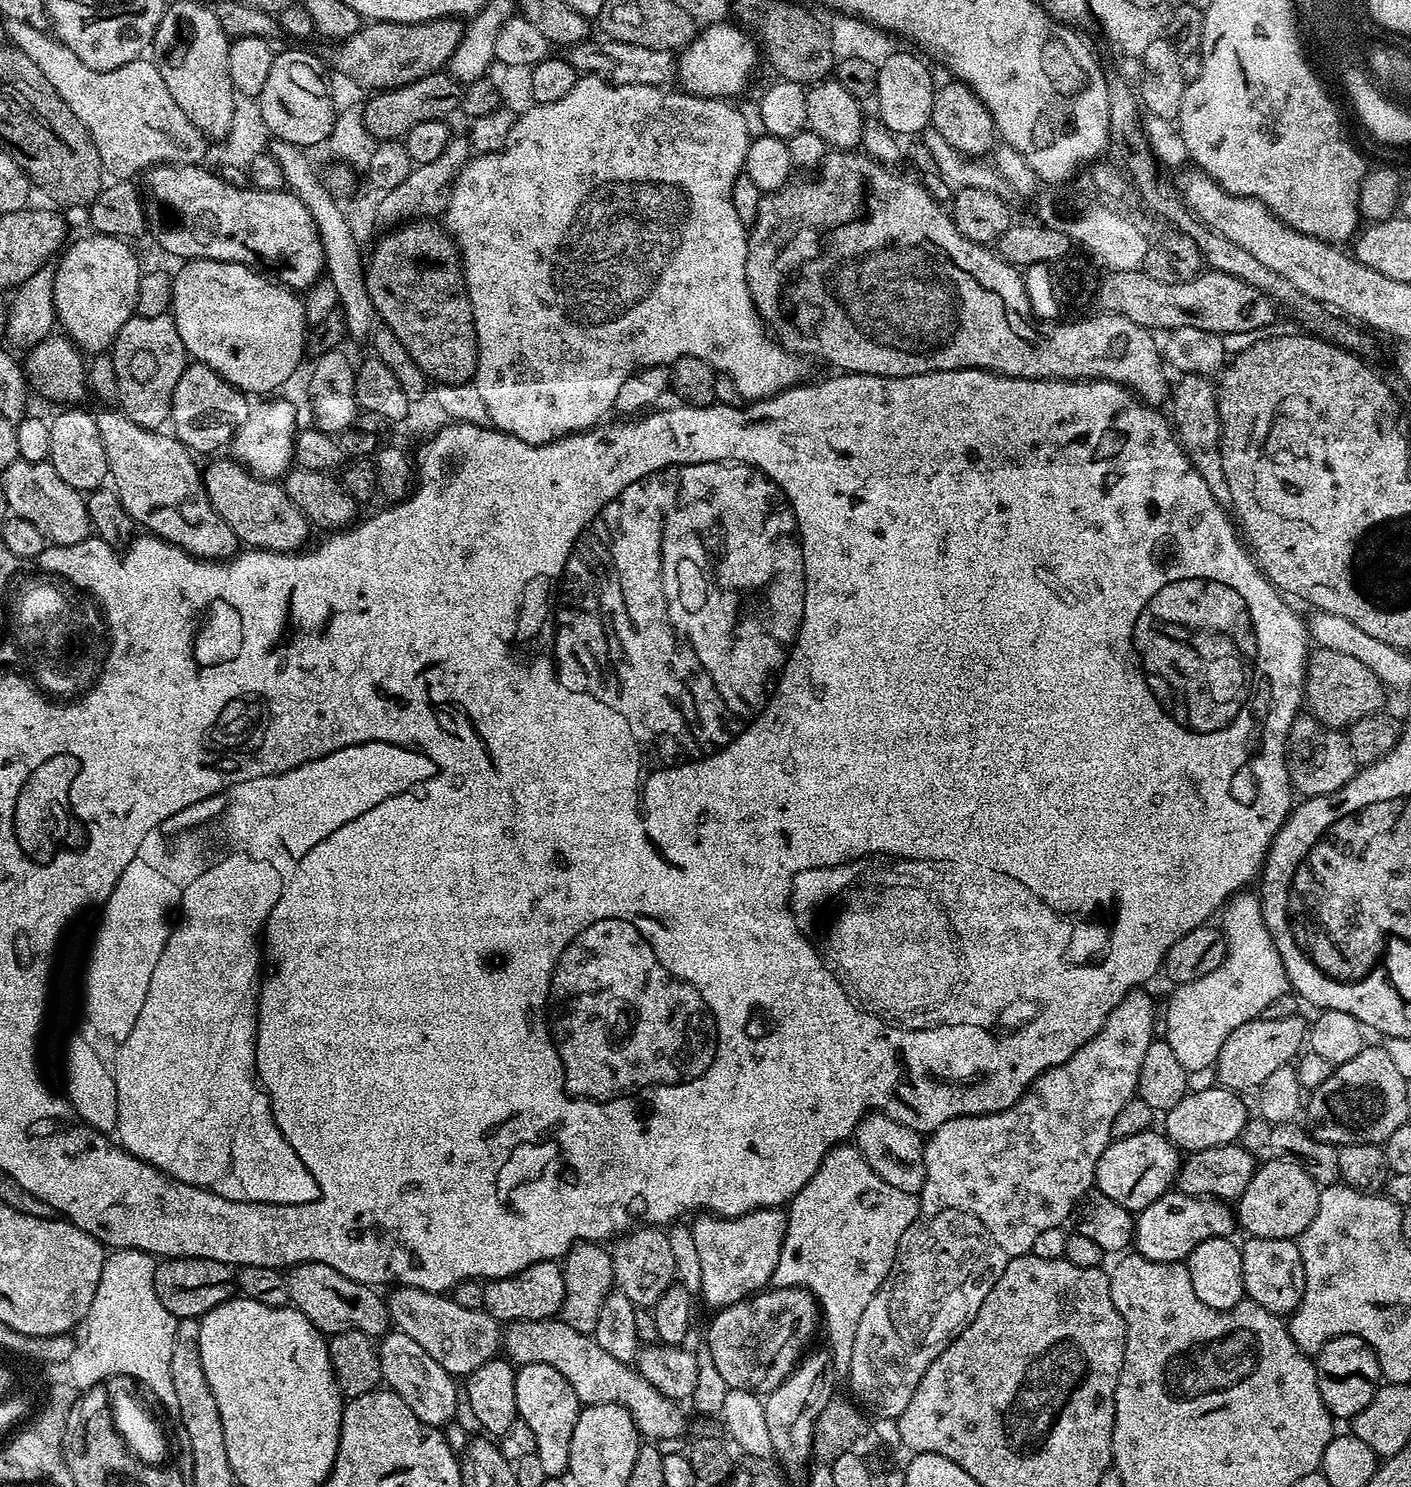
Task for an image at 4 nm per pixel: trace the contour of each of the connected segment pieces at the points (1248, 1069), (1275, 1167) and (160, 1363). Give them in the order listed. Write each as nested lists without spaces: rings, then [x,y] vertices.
[[[1276,1016],[1273,1020],[1268,1019],[1257,1018],[1250,1022],[1242,1022],[1242,1026],[1232,1031],[1226,1042],[1222,1042],[1222,1050],[1218,1050],[1218,1058],[1214,1065],[1214,1073],[1216,1072],[1217,1078],[1220,1079],[1217,1080],[1219,1087],[1231,1088],[1233,1092],[1241,1094],[1247,1093],[1247,1088],[1259,1089],[1260,1084],[1266,1082],[1270,1074],[1274,1074],[1274,1070],[1292,1064],[1301,1055],[1306,1044],[1306,1020],[1304,1024],[1300,1016]]]
[[[1268,1158],[1268,1161],[1261,1163],[1257,1167],[1254,1178],[1250,1178],[1250,1186],[1246,1186],[1246,1194],[1242,1194],[1238,1203],[1234,1208],[1234,1216],[1242,1227],[1248,1231],[1249,1237],[1257,1236],[1258,1238],[1282,1238],[1283,1240],[1296,1240],[1306,1230],[1306,1226],[1310,1226],[1310,1222],[1314,1222],[1314,1214],[1318,1214],[1318,1198],[1320,1197],[1321,1185],[1314,1182],[1314,1178],[1310,1178],[1310,1174],[1306,1174],[1306,1170],[1302,1170],[1302,1166],[1294,1166],[1294,1162],[1286,1162],[1285,1160],[1277,1160]]]
[[[117,1248],[105,1255],[102,1278],[98,1278],[98,1290],[94,1294],[94,1302],[83,1329],[84,1337],[79,1337],[66,1368],[72,1371],[72,1384],[81,1390],[103,1385],[109,1377],[116,1375],[126,1375],[136,1382],[141,1380],[160,1399],[161,1406],[169,1414],[175,1414],[178,1410],[178,1397],[174,1394],[174,1382],[170,1382],[170,1354],[174,1350],[177,1319],[170,1314],[170,1310],[166,1310],[166,1306],[162,1306],[162,1302],[158,1302],[158,1294],[154,1290],[156,1265],[157,1261],[147,1252],[133,1248]]]

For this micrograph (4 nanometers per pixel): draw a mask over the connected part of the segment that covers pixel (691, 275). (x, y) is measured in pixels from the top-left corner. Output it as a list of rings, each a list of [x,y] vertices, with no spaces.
[[[581,75],[566,98],[558,102],[532,104],[529,112],[521,111],[503,149],[473,155],[451,185],[442,212],[442,224],[460,250],[464,284],[472,303],[476,348],[480,352],[474,377],[478,398],[491,427],[522,442],[549,444],[551,440],[561,440],[573,432],[586,432],[597,427],[607,417],[604,415],[613,411],[618,389],[632,372],[659,364],[670,366],[683,356],[702,358],[702,362],[715,368],[717,373],[734,378],[744,402],[766,400],[786,388],[797,387],[805,379],[805,361],[795,352],[786,351],[766,331],[746,282],[749,233],[745,221],[740,220],[734,211],[732,201],[734,182],[743,173],[750,143],[746,120],[739,107],[727,99],[693,96],[683,90],[668,91],[672,90],[667,87],[611,84],[601,76]]]

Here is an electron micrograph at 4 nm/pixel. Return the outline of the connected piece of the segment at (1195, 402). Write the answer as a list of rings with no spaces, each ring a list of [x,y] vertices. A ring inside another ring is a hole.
[[[1182,374],[1179,382],[1173,387],[1170,396],[1172,412],[1170,418],[1177,434],[1177,439],[1183,446],[1184,455],[1192,464],[1197,474],[1206,482],[1207,489],[1213,495],[1214,500],[1225,510],[1233,506],[1230,486],[1227,485],[1225,471],[1222,467],[1220,448],[1221,422],[1217,408],[1217,396],[1215,385],[1205,375]]]

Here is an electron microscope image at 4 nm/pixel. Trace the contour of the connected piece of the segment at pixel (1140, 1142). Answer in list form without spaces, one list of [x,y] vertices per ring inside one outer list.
[[[1149,1130],[1130,1138],[1113,1140],[1102,1158],[1098,1158],[1094,1188],[1126,1211],[1139,1214],[1146,1206],[1166,1195],[1177,1183],[1181,1163],[1182,1156],[1176,1145],[1171,1144],[1168,1137],[1159,1131]]]

